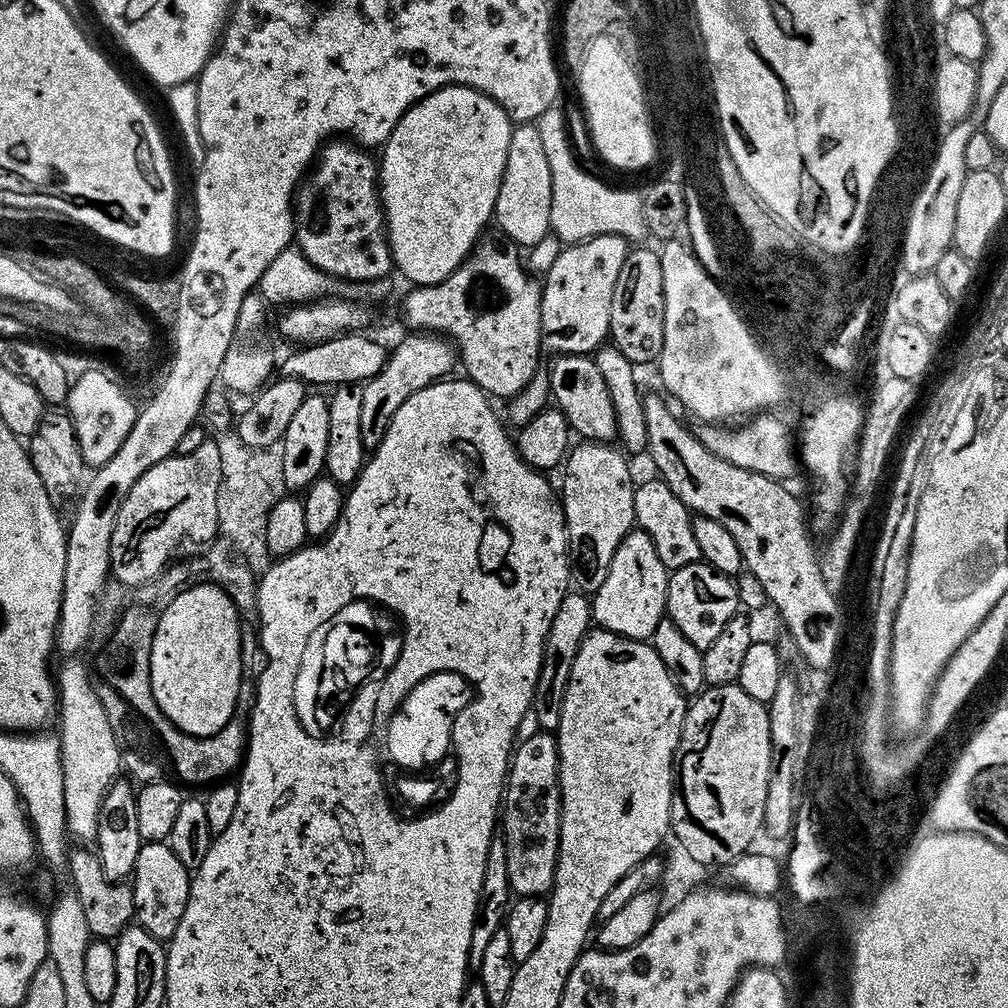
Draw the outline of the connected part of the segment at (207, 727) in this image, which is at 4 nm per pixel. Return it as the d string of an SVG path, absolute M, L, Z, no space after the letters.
M196 584L159 613L150 682L162 714L191 736L212 736L235 714L240 674L240 625L234 602L218 585Z

